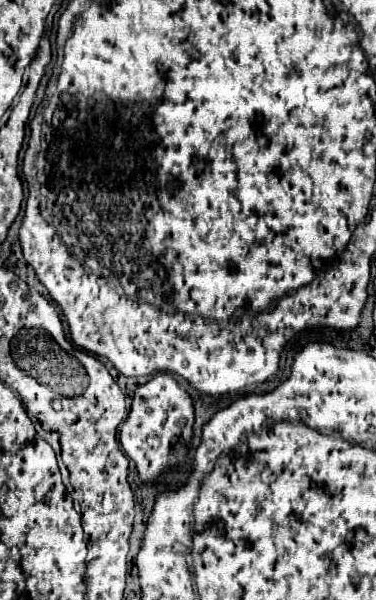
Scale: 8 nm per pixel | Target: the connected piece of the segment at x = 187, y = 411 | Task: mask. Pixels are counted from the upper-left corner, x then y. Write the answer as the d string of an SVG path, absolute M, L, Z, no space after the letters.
M158 373L146 385L136 389L128 419L120 427L120 443L124 453L136 463L138 475L144 483L156 485L172 465L186 465L192 445L192 425L192 399L172 375Z

